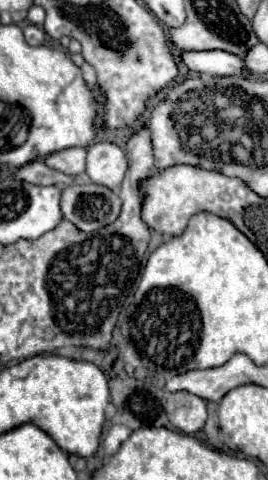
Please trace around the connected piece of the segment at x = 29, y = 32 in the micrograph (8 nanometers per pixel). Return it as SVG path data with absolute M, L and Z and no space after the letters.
M27 24L23 28L23 34L25 34L27 44L31 44L31 46L39 46L45 40L45 30L39 28L39 26L35 26L35 24Z

